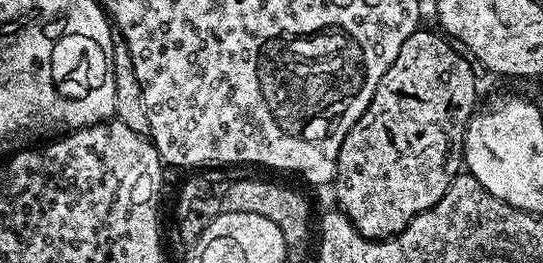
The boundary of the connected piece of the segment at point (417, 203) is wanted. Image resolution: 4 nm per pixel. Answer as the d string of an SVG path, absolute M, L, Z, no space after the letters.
M417 30L402 42L402 50L398 50L398 58L394 58L386 74L382 74L370 106L354 122L338 150L334 181L336 200L340 203L337 205L366 238L388 240L397 236L414 217L438 203L453 178L461 175L464 135L478 108L475 71L473 61L439 31Z

